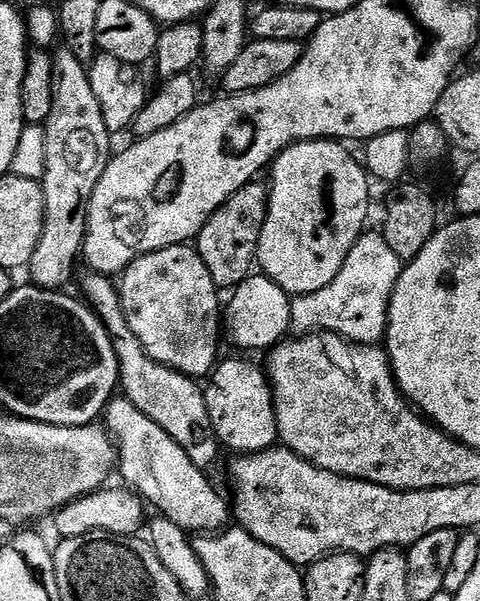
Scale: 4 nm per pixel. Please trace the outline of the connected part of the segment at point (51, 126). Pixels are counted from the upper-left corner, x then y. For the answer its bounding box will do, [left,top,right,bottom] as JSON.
[30,46,114,291]

